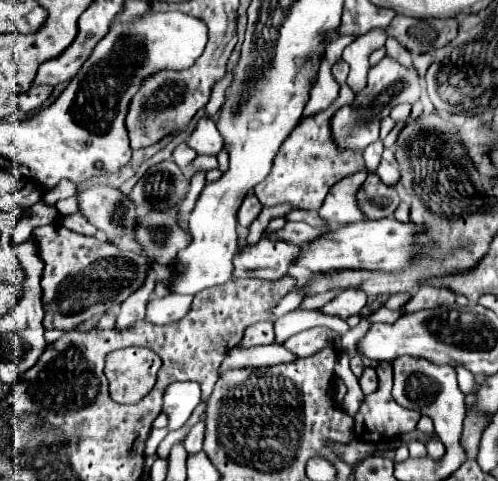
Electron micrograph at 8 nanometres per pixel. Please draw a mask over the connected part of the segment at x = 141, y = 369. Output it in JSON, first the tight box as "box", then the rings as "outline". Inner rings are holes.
{"box":[105,347,159,403],"outline":[[[127,347],[127,349],[117,349],[107,355],[107,365],[105,365],[105,375],[109,379],[109,393],[111,399],[117,403],[137,403],[141,401],[155,385],[159,371],[159,357],[145,347]]]}

